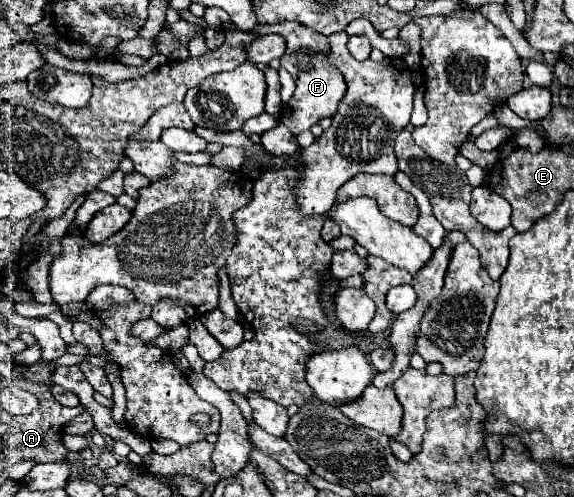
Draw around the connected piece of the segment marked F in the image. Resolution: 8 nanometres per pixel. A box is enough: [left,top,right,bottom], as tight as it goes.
[253,21,347,135]

